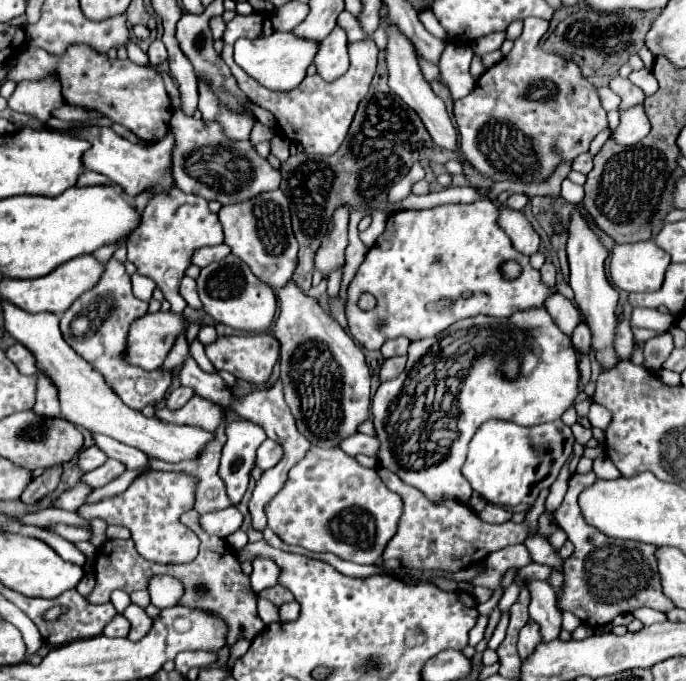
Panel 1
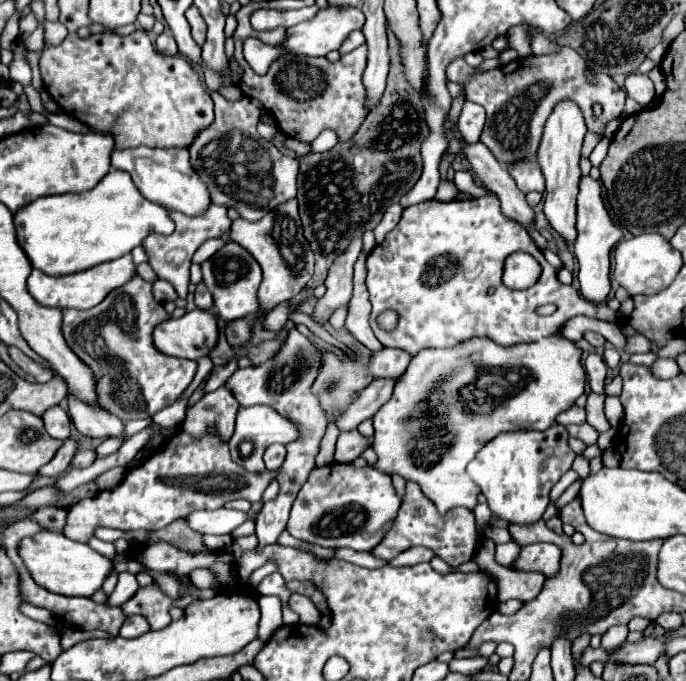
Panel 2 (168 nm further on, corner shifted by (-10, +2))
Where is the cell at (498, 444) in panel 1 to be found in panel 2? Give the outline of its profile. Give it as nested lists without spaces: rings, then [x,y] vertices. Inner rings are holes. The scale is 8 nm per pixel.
[[[554,424],[548,430],[516,430],[502,432],[492,438],[468,464],[468,476],[480,486],[488,500],[488,506],[496,518],[510,520],[514,524],[530,524],[542,518],[550,504],[548,494],[560,476],[570,470],[576,452],[568,446],[568,430],[562,424]]]

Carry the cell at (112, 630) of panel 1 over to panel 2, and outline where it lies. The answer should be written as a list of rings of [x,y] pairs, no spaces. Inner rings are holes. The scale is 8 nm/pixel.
[[[128,616],[120,628],[120,636],[122,638],[138,638],[138,636],[146,634],[148,630],[150,630],[150,626],[144,616]]]

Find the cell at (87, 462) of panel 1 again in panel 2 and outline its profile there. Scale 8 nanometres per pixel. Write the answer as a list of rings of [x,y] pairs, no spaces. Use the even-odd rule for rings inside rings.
[[[80,450],[72,458],[72,466],[74,468],[88,468],[94,460],[96,460],[96,450]]]

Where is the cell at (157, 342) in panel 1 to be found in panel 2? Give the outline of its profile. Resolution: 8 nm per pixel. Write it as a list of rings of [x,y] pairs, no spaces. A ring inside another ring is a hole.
[[[192,310],[182,318],[168,318],[154,330],[154,346],[174,358],[198,360],[218,342],[216,316],[208,310]]]

